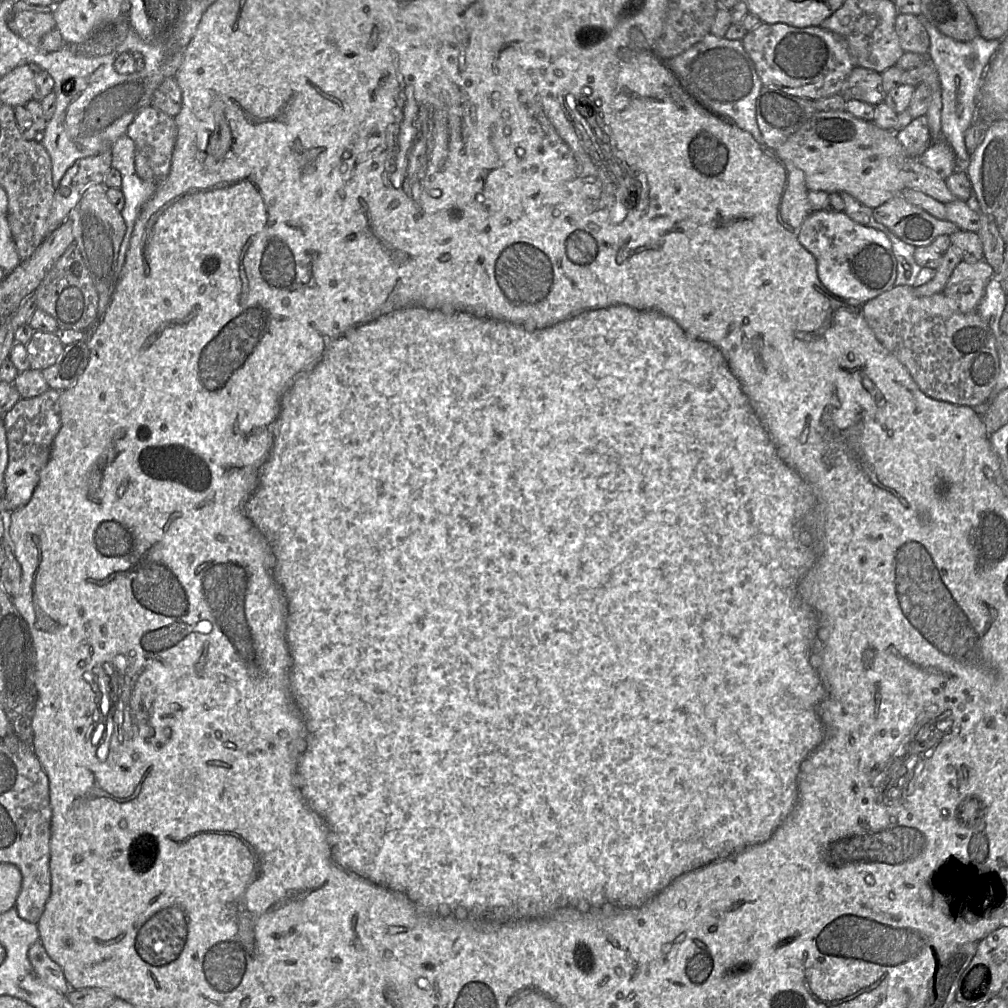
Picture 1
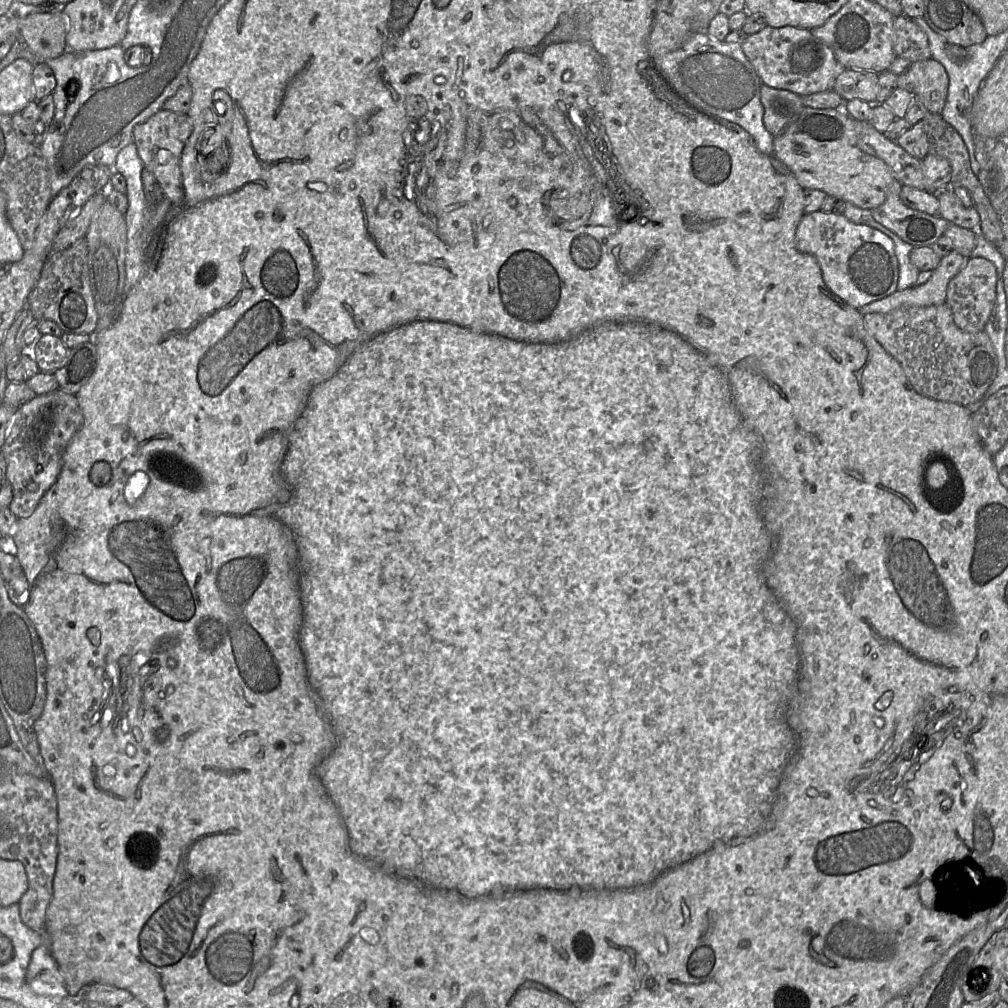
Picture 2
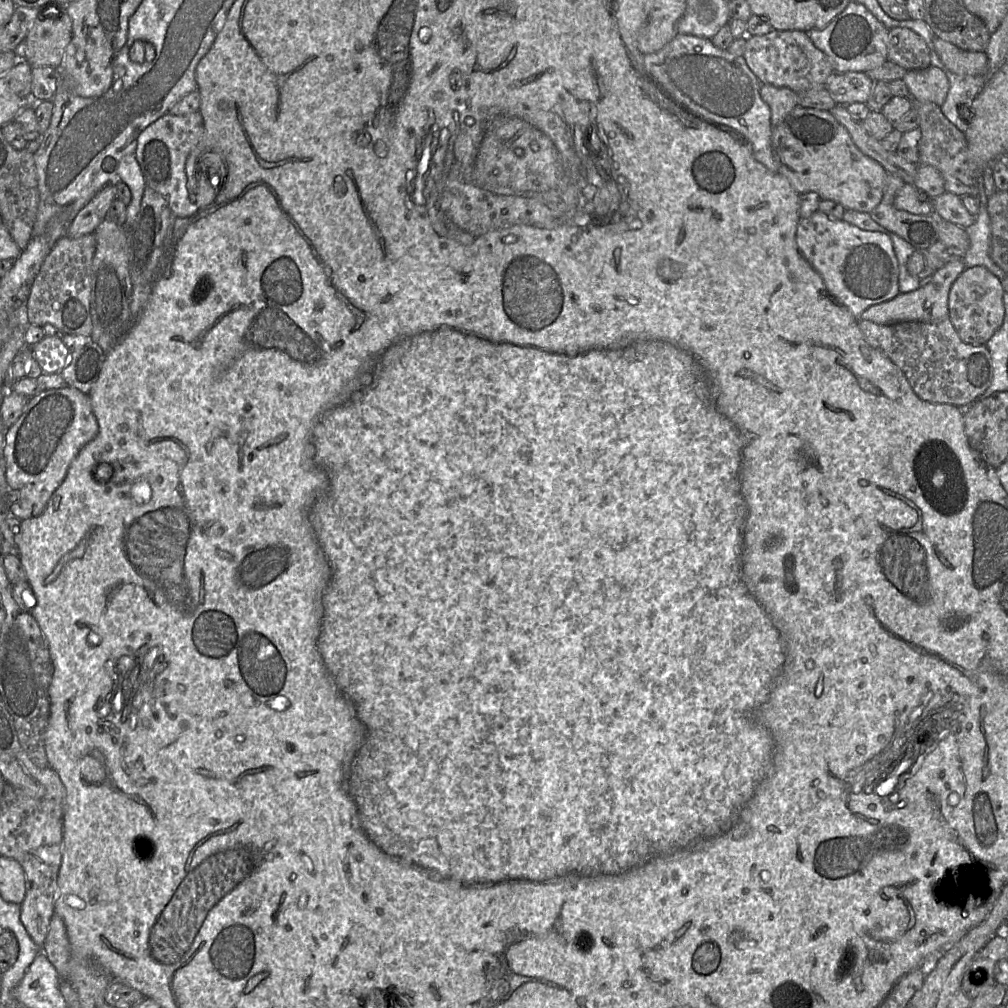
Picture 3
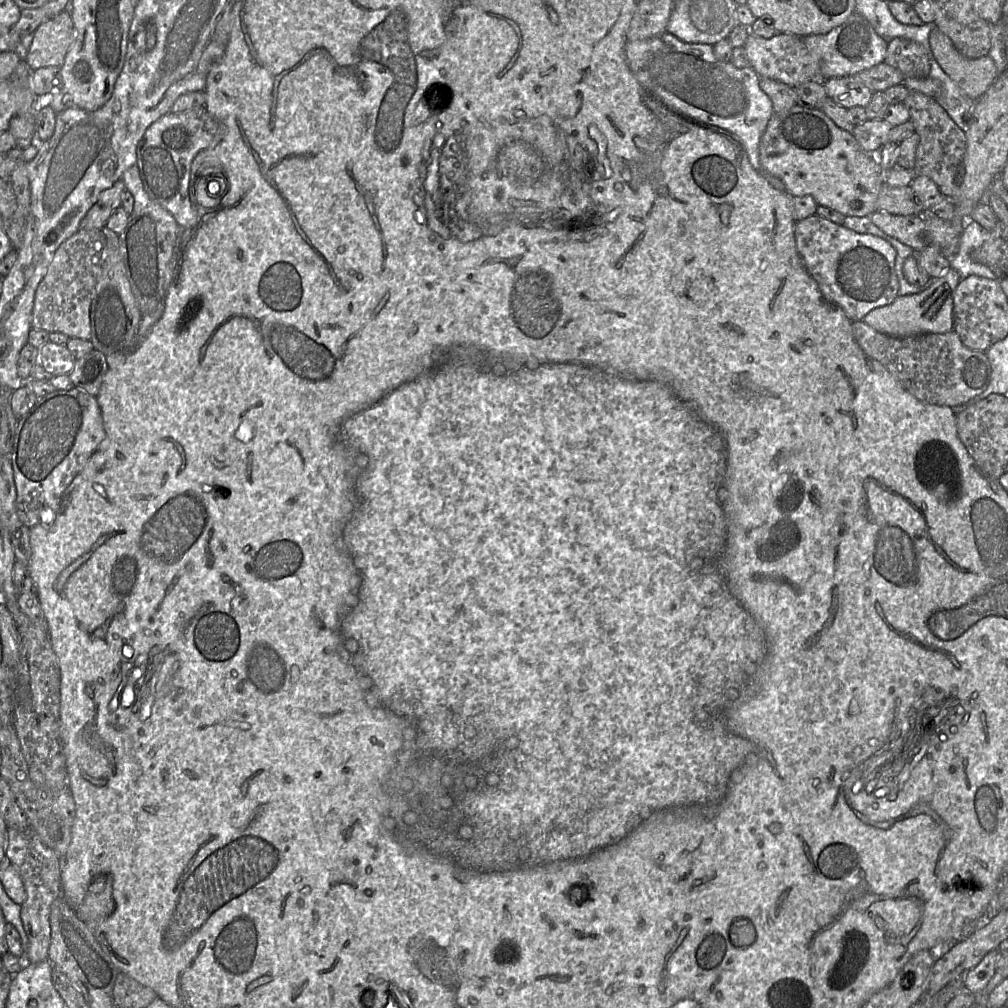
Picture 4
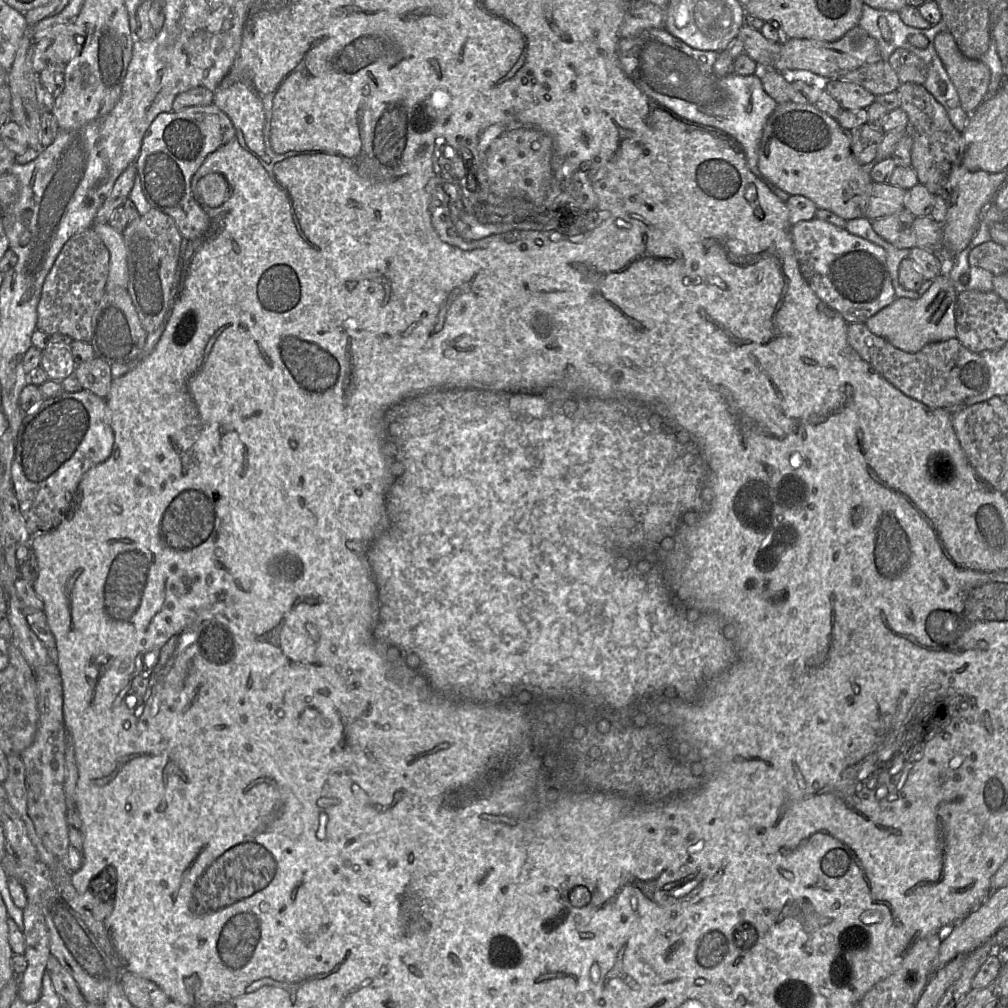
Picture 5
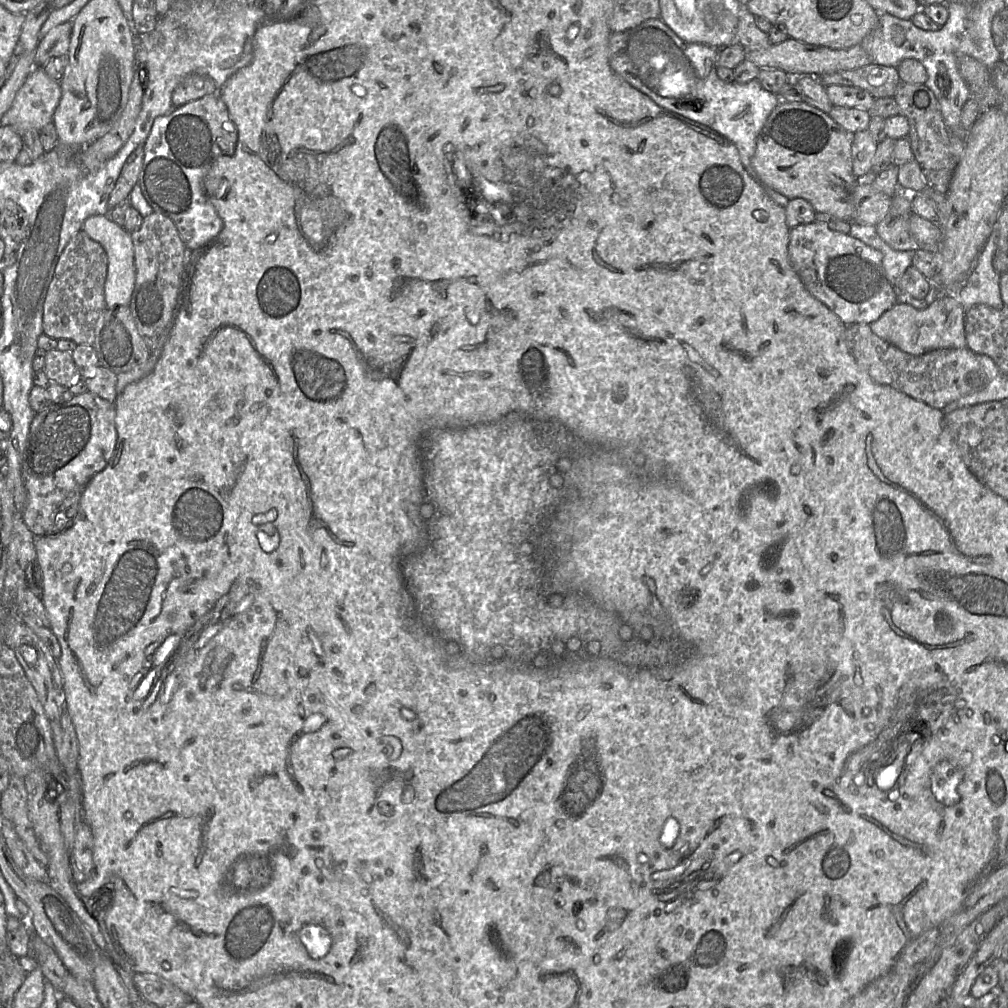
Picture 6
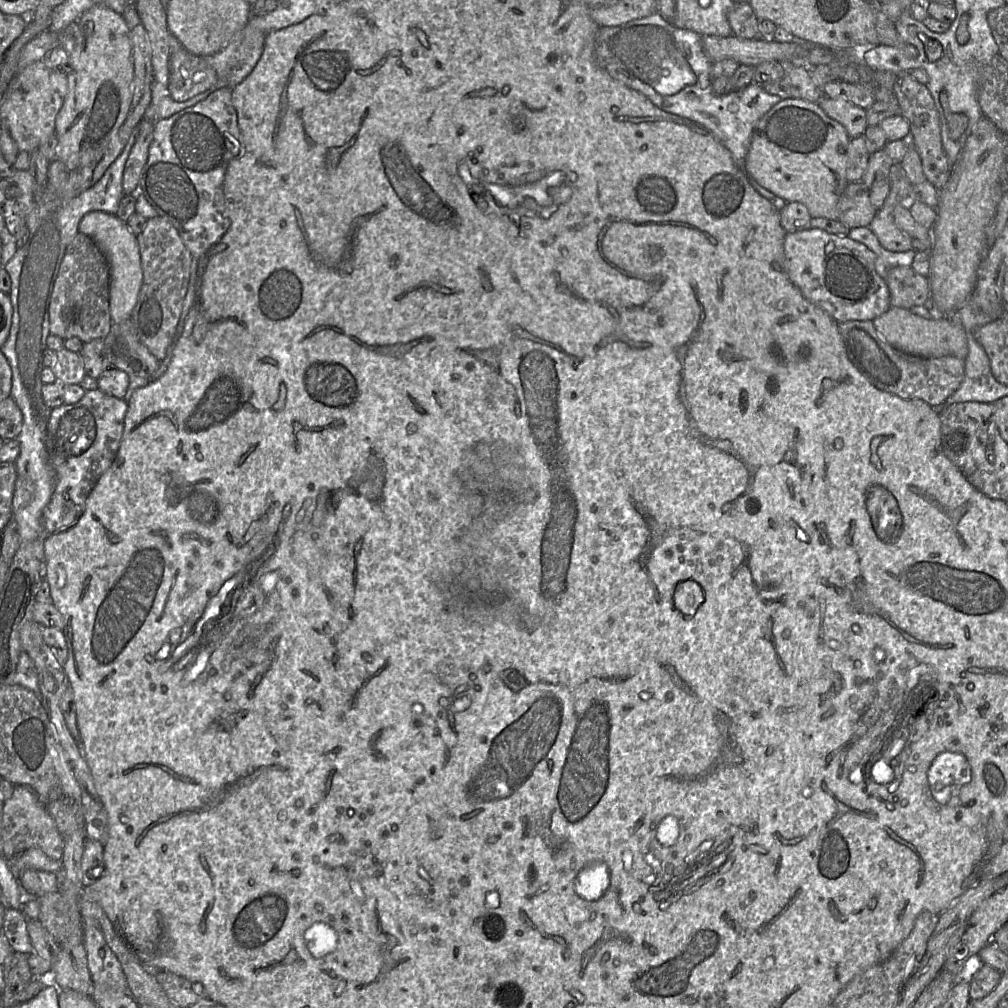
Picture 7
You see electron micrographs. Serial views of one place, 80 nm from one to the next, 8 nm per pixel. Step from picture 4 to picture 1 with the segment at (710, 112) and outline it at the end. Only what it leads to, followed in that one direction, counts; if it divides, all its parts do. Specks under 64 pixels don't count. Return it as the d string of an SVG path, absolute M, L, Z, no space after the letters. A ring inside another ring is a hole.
M708 33L698 43L683 53L668 59L666 63L683 89L697 102L711 112L732 121L740 129L749 132L758 143L763 143L756 121L756 100L763 84L741 40L728 40Z

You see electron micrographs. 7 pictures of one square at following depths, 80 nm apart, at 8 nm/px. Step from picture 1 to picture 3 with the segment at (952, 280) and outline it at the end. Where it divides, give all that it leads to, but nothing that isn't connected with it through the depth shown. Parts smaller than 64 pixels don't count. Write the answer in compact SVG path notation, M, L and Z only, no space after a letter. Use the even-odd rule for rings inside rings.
M984 266L965 268L953 282L948 297L949 319L960 339L970 345L986 345L1004 321L1001 280Z

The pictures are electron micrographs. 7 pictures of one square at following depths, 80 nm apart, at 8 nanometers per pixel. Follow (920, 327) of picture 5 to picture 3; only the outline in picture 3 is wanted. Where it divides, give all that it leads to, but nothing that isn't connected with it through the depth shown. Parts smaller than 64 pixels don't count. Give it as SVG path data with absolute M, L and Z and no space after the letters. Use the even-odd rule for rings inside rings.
M953 257L947 264L933 273L932 280L925 286L921 286L907 293L900 292L897 296L888 301L872 305L861 314L860 318L882 325L891 325L904 321L941 321L949 317L949 292L953 282L965 268L962 258Z

